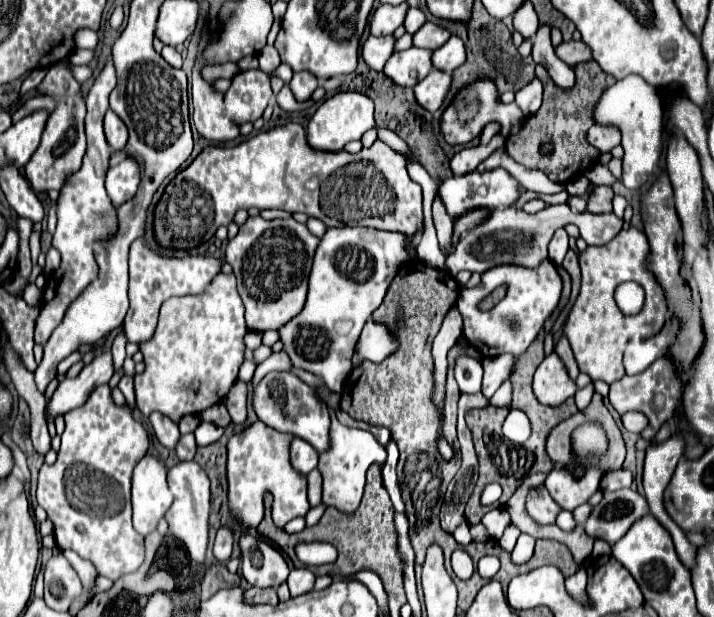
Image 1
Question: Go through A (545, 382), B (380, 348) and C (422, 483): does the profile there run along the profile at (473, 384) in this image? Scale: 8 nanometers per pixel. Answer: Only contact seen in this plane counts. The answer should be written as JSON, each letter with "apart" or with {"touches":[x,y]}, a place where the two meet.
{"A":"apart","B":"apart","C":{"touches":[455,363]}}

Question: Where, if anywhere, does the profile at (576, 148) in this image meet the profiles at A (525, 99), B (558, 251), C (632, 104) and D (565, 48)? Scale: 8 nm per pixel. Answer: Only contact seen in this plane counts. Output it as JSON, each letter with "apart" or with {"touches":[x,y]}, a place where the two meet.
{"A":{"touches":[542,97]},"B":"apart","C":{"touches":[597,101]},"D":{"touches":[582,62]}}

